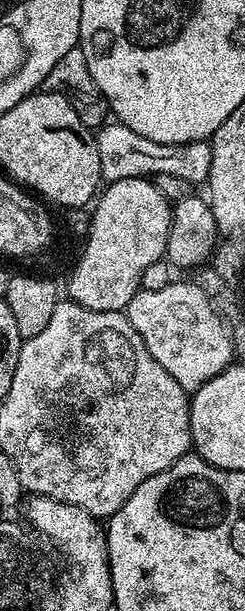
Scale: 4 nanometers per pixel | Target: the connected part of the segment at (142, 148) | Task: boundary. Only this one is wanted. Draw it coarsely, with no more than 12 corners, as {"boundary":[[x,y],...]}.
{"boundary":[[116,120],[95,137],[101,177],[209,181],[208,141],[159,144]]}

